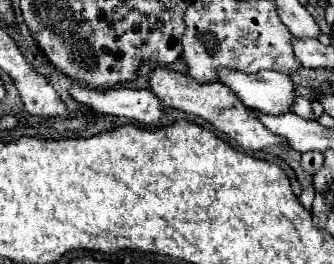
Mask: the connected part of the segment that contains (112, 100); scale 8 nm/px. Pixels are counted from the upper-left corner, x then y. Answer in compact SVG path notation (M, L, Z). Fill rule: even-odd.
M73 85L69 93L77 103L97 113L127 117L131 121L139 121L145 125L159 121L163 115L161 101L155 95L151 95L149 89L131 89L131 87L91 89Z

